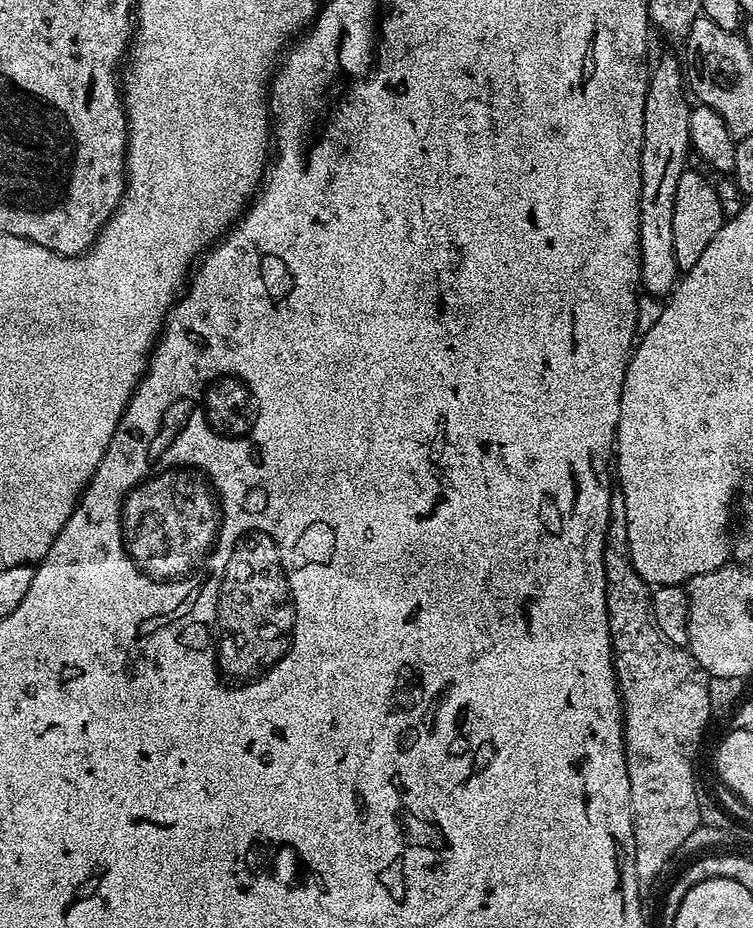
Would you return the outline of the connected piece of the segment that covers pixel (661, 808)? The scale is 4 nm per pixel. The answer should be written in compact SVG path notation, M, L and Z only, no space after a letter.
M616 494L612 498L612 521L608 523L608 541L604 547L604 569L606 570L606 606L608 607L608 625L612 639L612 659L616 666L616 682L620 685L620 698L624 709L624 753L626 754L626 774L630 778L630 806L632 807L632 825L634 826L634 842L636 843L636 873L641 885L648 886L656 880L656 875L668 864L668 859L679 853L681 846L691 841L696 835L696 829L701 827L699 816L699 798L701 793L696 790L696 772L692 767L696 764L696 751L704 740L704 731L708 728L708 719L714 715L710 702L710 690L707 672L700 667L700 663L692 657L687 648L679 648L666 642L664 635L652 617L652 588L634 570L632 559L628 553L628 535L626 534L626 506L624 497Z

